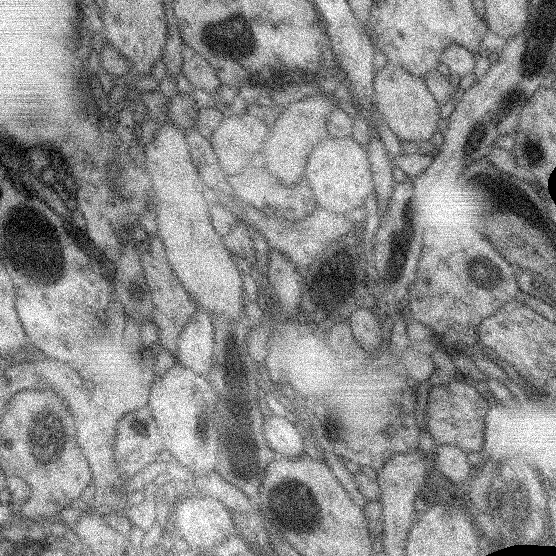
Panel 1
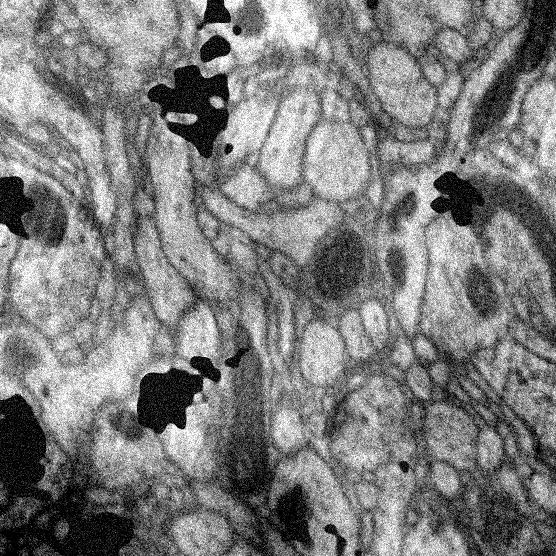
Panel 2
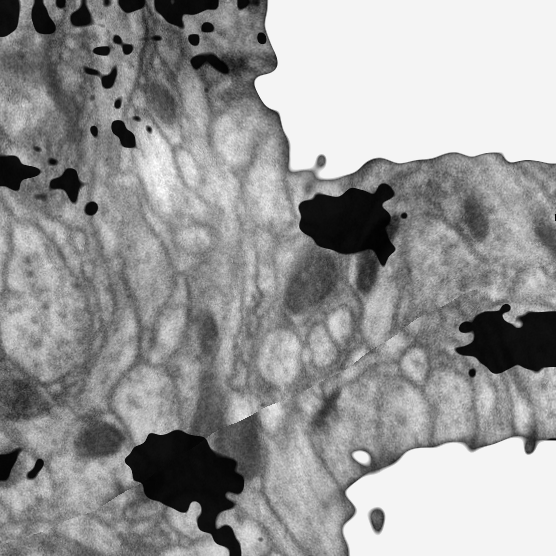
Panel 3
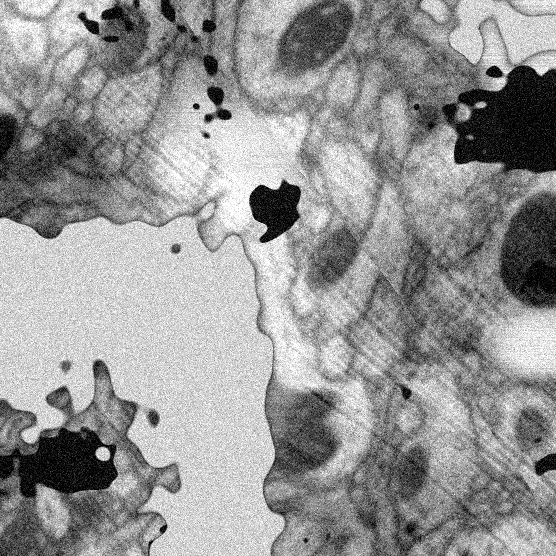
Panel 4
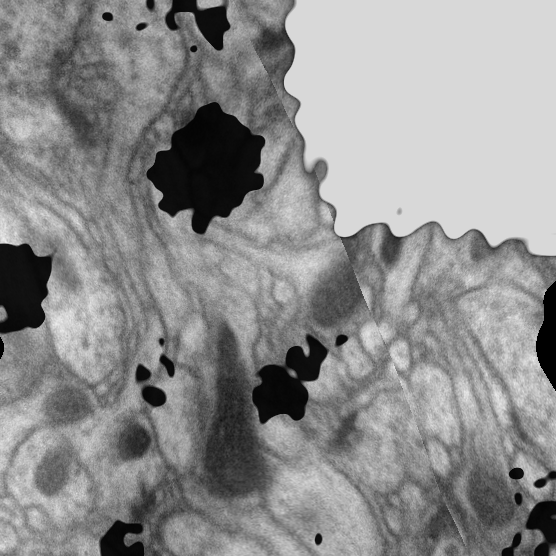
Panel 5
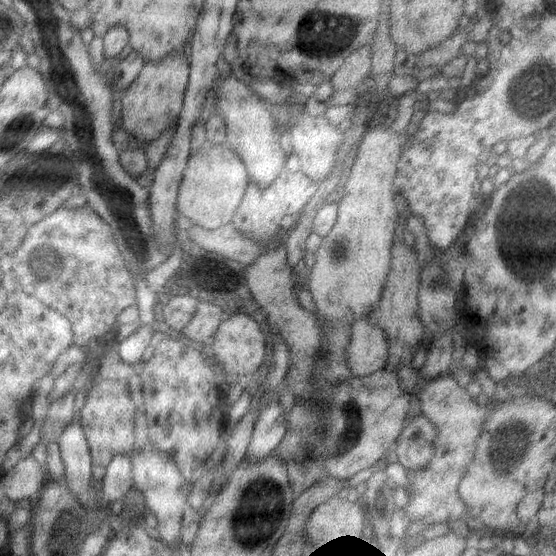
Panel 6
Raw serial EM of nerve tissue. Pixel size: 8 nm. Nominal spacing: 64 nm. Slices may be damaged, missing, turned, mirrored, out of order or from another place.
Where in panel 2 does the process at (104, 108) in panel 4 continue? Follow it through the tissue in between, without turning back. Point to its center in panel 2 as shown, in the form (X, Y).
(407, 98)

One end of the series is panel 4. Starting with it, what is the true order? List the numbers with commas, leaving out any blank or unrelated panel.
4, 6, 1, 2, 5, 3

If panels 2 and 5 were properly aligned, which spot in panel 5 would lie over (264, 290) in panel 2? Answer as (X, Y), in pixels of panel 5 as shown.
(261, 309)

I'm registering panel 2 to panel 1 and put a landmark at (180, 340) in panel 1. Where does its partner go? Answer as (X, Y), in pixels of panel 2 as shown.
(184, 334)

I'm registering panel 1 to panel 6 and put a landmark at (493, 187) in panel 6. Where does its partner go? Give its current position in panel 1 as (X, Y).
(64, 208)

